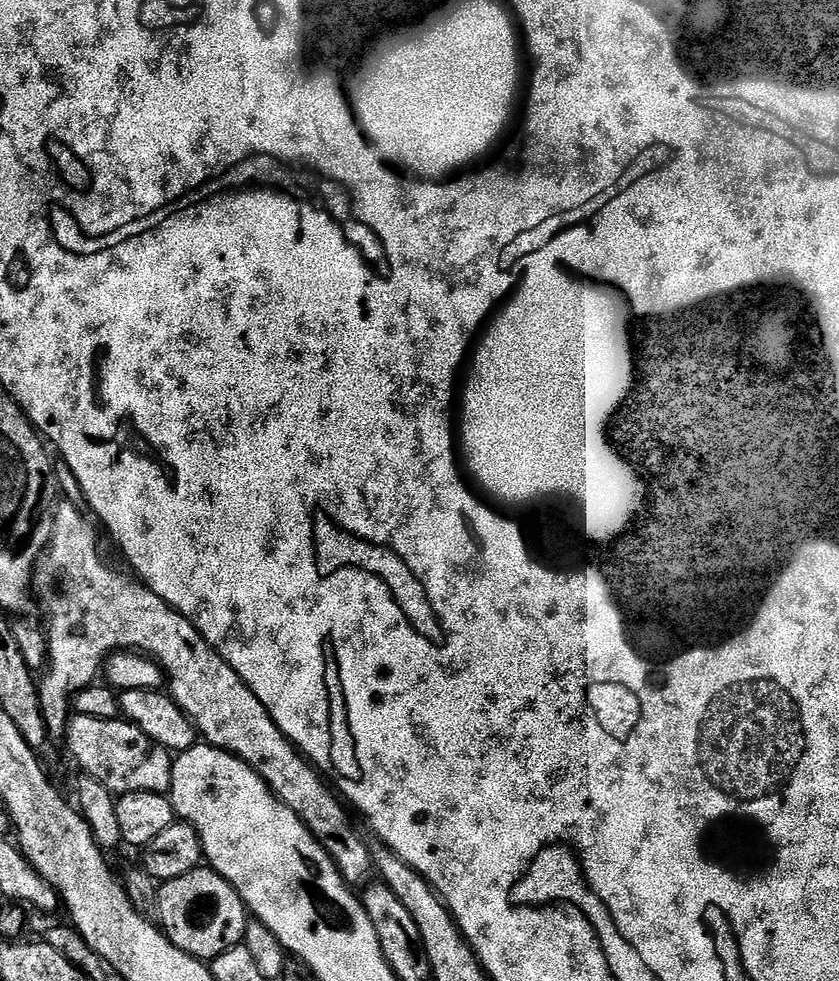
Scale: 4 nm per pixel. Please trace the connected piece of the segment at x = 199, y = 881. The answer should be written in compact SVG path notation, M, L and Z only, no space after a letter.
M207 866L190 870L190 874L182 874L182 878L163 881L159 885L155 915L158 917L159 927L164 935L170 942L174 942L174 946L178 946L178 950L205 962L211 962L214 958L218 958L218 954L226 950L237 948L243 941L250 919L250 913L244 907L238 890L234 890L234 886L226 882L226 878L222 878L215 870Z

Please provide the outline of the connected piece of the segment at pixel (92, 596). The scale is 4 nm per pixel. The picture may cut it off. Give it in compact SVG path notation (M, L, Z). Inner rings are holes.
M63 503L57 506L56 517L53 520L51 517L48 547L45 548L44 555L37 560L32 577L32 588L35 595L36 592L40 595L40 604L44 607L45 618L48 619L48 661L38 687L49 737L53 741L65 739L70 717L74 712L76 693L89 687L95 681L92 679L96 675L101 675L105 661L113 653L125 650L141 653L155 661L164 672L167 695L171 696L172 701L187 714L202 737L203 743L211 744L214 748L220 748L223 752L229 752L230 755L244 760L246 766L253 768L262 777L268 789L282 803L290 806L290 810L294 810L298 818L302 818L310 834L314 834L316 841L336 863L344 883L349 886L357 886L356 884L360 883L363 885L369 879L367 876L373 875L374 872L372 854L369 845L364 845L363 840L352 829L352 822L348 818L349 809L342 803L341 797L329 787L325 777L305 759L300 749L284 737L274 718L270 718L266 706L258 702L258 698L248 689L246 682L242 682L242 678L238 678L235 670L210 647L204 635L182 613L175 612L166 601L158 598L158 594L145 588L143 583L137 582L131 575L128 577L115 572L100 553L100 540L92 529L93 521L87 515L84 517L76 509L75 503Z

